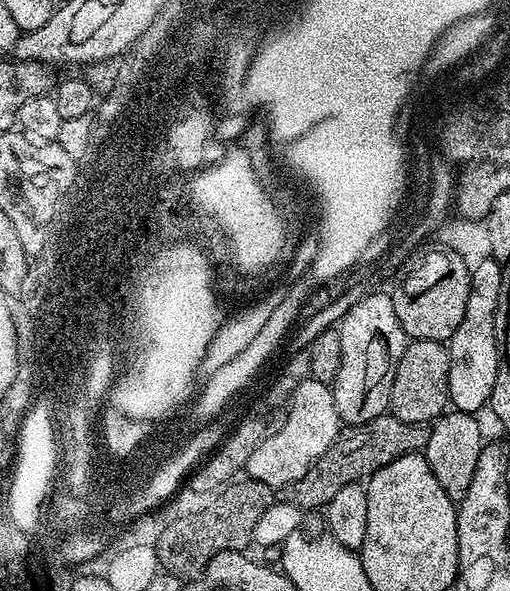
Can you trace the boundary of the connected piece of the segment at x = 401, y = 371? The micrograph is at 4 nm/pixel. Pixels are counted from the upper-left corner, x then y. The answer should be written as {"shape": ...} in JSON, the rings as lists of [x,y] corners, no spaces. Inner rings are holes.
{"shape":[[[417,339],[405,346],[396,366],[392,392],[388,398],[390,413],[398,421],[406,423],[431,424],[449,410],[448,382],[450,381],[450,361],[444,343],[429,339]]]}

